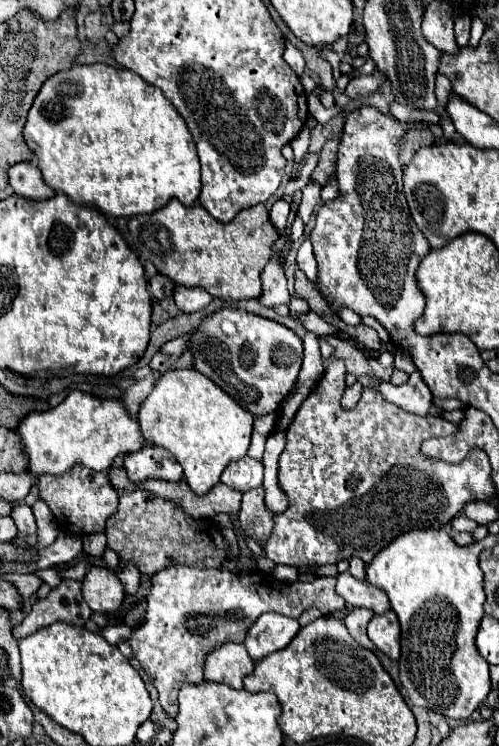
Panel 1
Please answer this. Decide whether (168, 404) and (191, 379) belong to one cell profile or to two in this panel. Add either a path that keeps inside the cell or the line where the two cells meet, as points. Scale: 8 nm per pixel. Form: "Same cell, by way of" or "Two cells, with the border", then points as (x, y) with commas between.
Same cell, by way of (188, 396)

